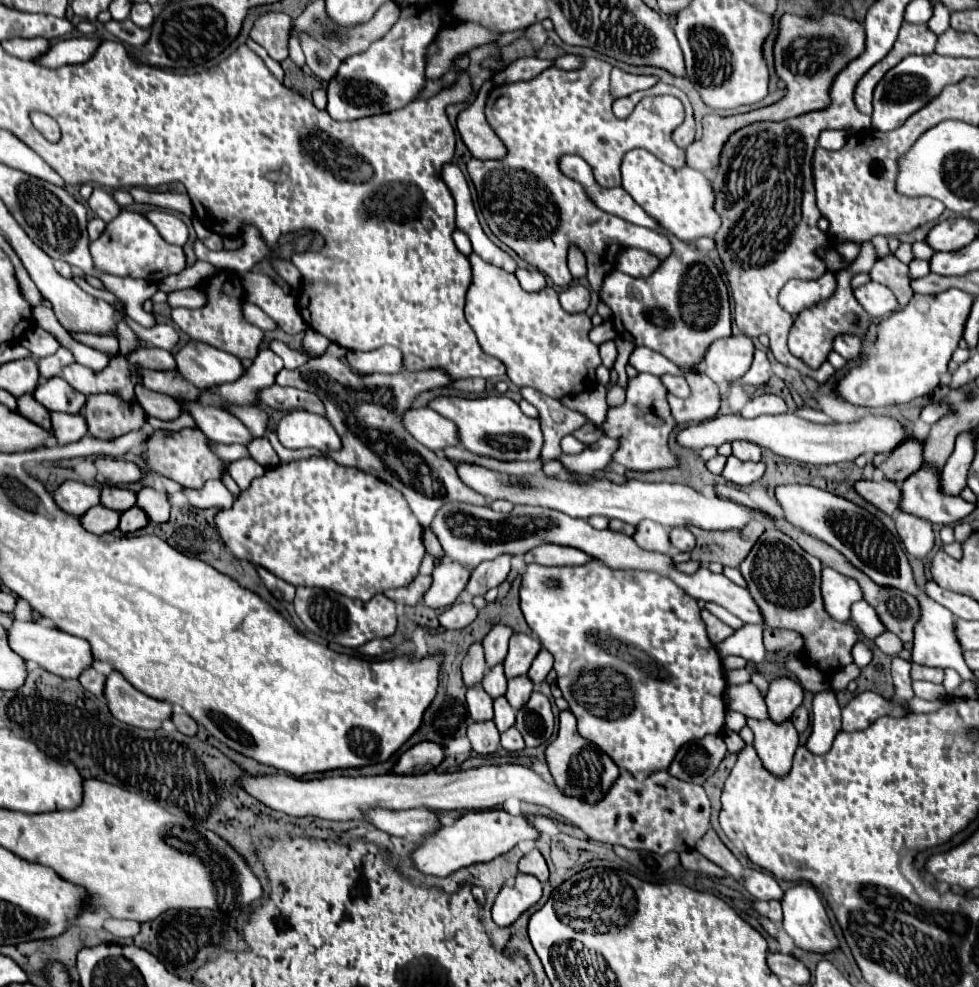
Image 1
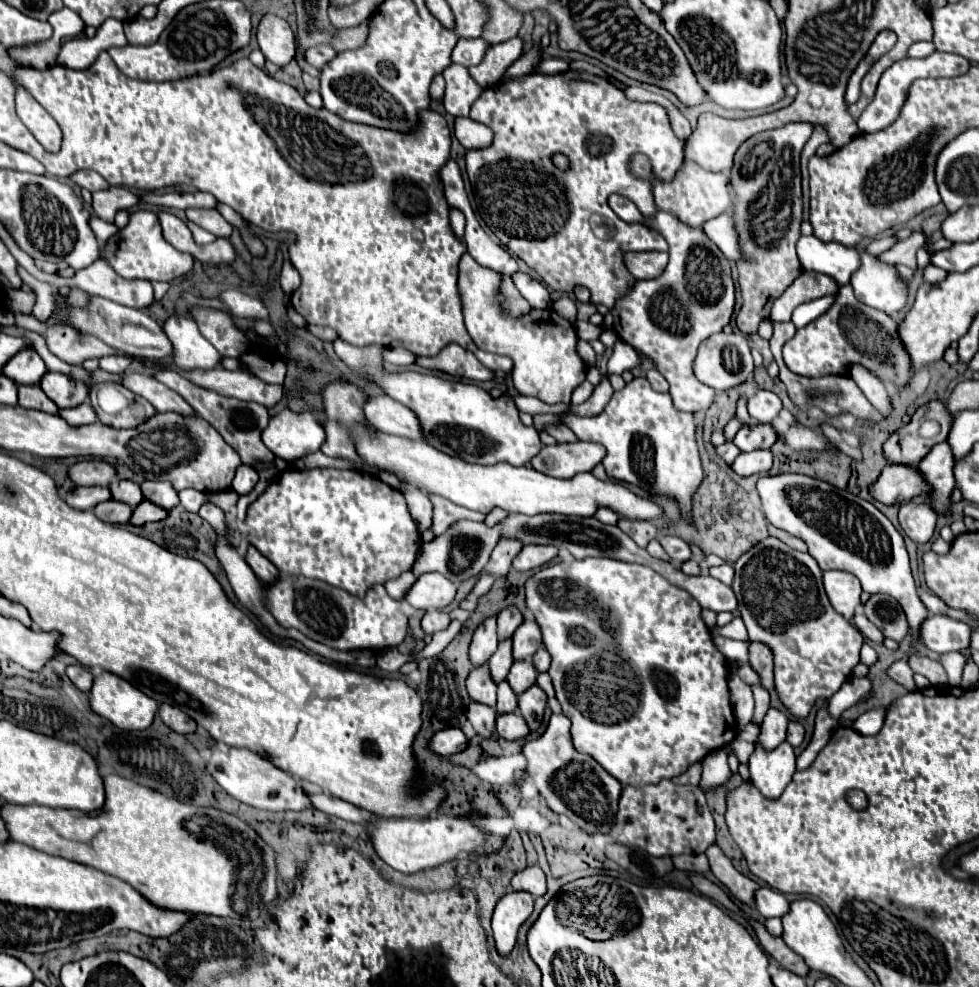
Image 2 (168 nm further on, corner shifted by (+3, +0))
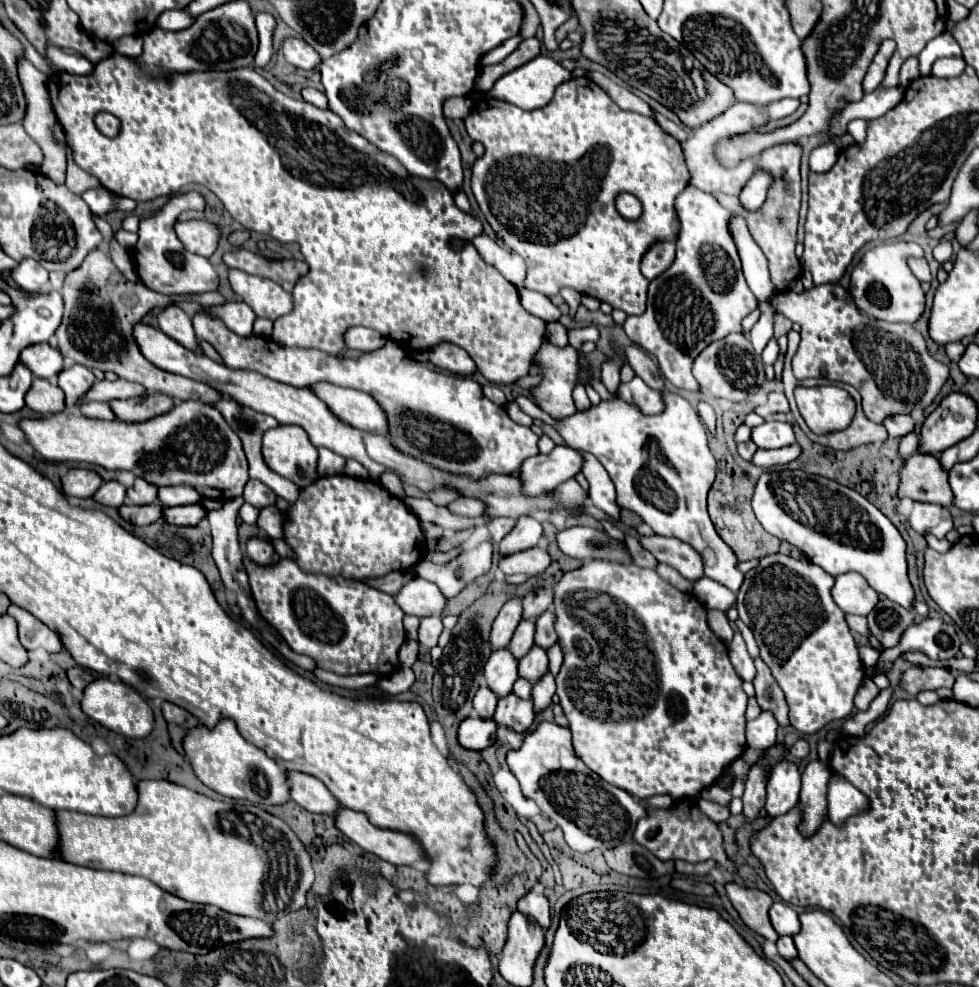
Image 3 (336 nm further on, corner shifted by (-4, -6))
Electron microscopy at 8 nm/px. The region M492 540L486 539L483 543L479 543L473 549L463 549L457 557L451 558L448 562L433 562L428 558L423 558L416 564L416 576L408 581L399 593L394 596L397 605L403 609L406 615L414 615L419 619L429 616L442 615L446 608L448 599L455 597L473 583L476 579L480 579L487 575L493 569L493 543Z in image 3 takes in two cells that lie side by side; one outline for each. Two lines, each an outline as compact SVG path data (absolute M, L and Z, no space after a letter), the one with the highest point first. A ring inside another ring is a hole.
M486 539L473 549L463 549L448 562L433 562L423 558L416 564L416 576L438 585L448 599L455 597L493 569L493 543Z
M417 576L403 585L394 599L406 615L419 619L442 615L448 602L437 584Z

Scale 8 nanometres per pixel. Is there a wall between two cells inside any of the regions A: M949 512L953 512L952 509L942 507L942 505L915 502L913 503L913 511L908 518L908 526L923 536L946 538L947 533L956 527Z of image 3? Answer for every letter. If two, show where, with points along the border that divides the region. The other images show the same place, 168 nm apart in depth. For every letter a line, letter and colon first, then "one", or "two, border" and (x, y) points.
A: one

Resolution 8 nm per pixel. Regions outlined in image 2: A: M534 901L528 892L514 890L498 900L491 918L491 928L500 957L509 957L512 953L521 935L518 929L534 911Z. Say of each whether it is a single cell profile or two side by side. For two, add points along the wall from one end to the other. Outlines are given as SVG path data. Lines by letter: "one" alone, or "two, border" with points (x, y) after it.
A: one

